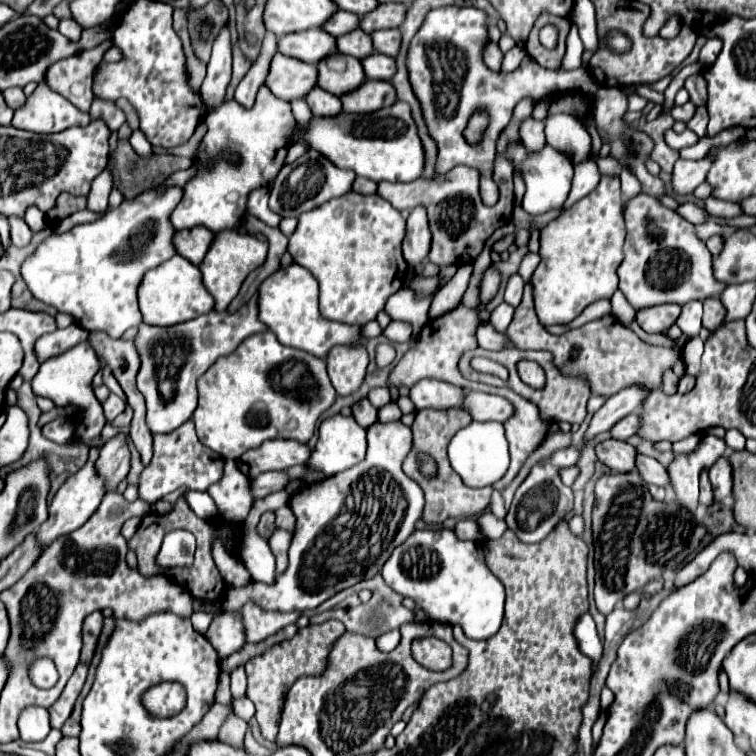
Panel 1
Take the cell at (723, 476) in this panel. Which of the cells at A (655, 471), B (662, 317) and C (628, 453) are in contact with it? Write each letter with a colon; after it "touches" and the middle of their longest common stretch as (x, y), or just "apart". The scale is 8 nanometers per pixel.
A: apart
B: apart
C: apart

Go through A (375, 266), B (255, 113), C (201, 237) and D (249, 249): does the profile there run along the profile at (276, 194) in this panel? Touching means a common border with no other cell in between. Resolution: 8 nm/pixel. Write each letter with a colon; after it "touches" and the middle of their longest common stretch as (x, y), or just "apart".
A: touches (325, 201)
B: touches (277, 174)
C: apart
D: apart

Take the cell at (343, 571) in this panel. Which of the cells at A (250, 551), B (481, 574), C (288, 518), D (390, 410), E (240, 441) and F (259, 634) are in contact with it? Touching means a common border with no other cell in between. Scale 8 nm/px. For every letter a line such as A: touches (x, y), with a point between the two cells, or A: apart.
A: touches (265, 582)
B: touches (396, 547)
C: touches (294, 516)
D: touches (388, 422)
E: apart
F: touches (268, 610)

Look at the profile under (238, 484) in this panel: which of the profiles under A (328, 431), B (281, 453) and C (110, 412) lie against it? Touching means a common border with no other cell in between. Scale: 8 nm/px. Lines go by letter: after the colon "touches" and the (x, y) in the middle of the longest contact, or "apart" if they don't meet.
A: apart
B: touches (241, 471)
C: apart

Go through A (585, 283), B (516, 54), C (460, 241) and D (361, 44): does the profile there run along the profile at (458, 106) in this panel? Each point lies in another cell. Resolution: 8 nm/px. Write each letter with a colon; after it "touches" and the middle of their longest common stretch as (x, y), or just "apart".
A: apart
B: touches (516, 67)
C: touches (493, 160)
D: apart

